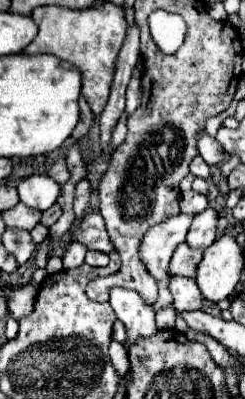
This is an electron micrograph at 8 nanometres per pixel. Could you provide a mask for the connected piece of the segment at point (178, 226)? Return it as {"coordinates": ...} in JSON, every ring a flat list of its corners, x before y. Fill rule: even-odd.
{"coordinates":[[178,213,178,215,170,217,168,221,150,227,142,239,140,259,144,261,146,269,152,273,152,277,156,279,158,289,160,289,160,297,154,303,156,311,172,301,172,295,168,289,168,263,170,263,174,249,180,243,184,243,192,219,194,219,194,215]]}

